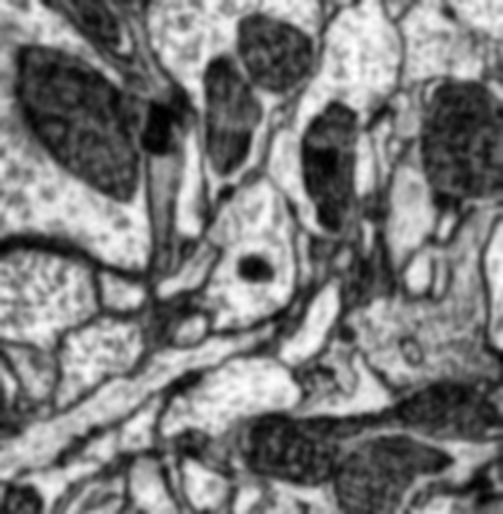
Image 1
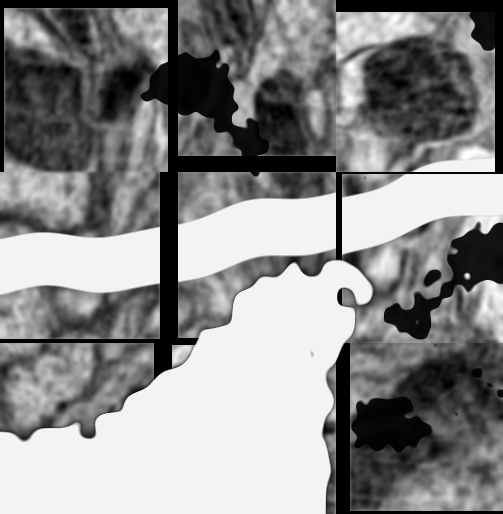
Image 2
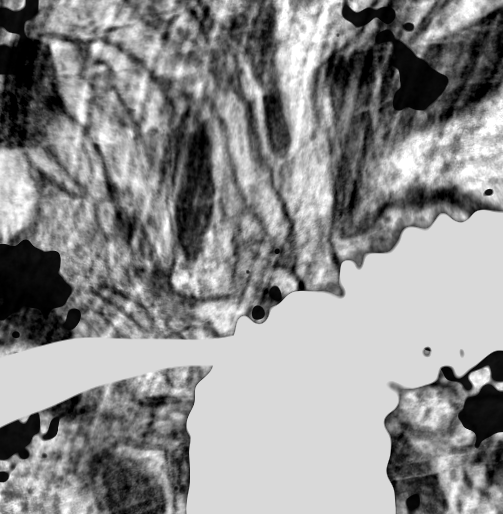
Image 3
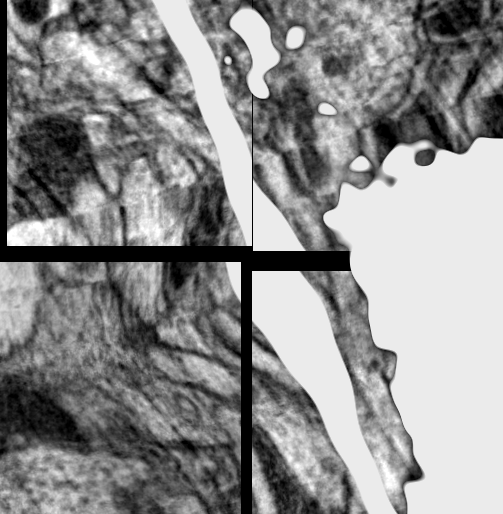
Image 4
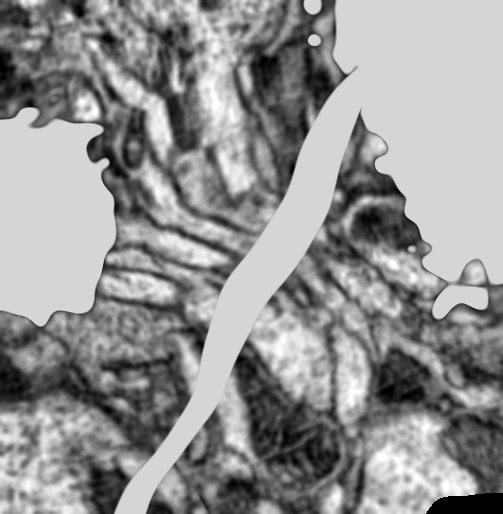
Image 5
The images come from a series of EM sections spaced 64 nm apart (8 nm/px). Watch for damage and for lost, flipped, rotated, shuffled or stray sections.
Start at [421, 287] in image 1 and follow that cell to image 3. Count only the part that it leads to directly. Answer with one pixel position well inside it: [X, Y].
[108, 215]

